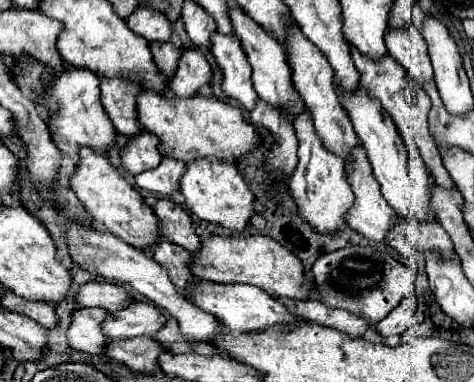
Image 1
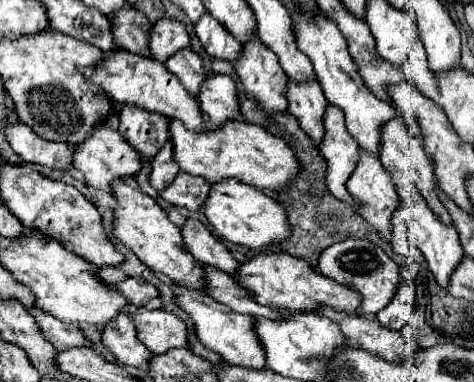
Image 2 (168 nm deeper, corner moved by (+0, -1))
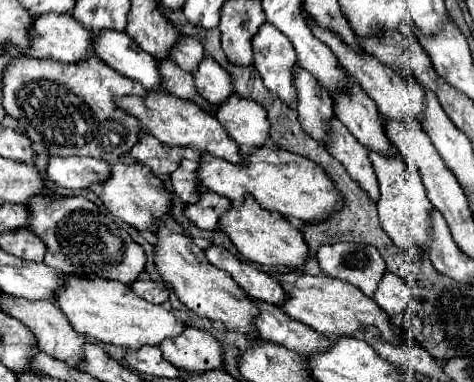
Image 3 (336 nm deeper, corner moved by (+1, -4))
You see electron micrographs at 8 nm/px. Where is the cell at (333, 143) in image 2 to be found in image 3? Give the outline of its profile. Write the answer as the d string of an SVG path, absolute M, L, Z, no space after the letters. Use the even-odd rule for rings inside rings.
M303 68L295 70L295 90L297 90L297 112L299 122L305 132L317 140L327 138L329 118L333 118L333 100L323 92L323 86L315 82L315 76Z

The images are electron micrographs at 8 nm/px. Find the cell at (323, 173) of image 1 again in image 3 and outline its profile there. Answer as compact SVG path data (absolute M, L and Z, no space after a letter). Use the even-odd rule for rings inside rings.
M265 22L253 42L255 50L255 70L261 74L267 90L277 94L287 106L295 106L295 88L293 88L293 66L297 64L297 54L275 26Z

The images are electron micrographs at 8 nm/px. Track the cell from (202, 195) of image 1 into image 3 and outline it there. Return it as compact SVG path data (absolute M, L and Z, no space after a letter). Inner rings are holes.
M251 196L239 204L233 204L231 210L223 214L221 230L231 238L239 254L251 264L285 266L289 270L297 270L301 268L301 264L305 264L309 256L303 234L293 228L289 220L285 220L281 214L269 214L267 210L263 210Z

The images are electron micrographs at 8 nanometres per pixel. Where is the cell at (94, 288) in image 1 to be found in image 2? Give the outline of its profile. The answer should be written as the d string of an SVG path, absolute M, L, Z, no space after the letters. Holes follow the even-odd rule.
M128 277L128 279L120 281L120 283L114 283L112 289L114 289L116 293L124 295L126 301L132 303L132 305L136 305L136 307L144 307L144 305L148 305L148 301L154 299L154 297L158 295L156 287L148 285L146 281L132 279L132 277Z

